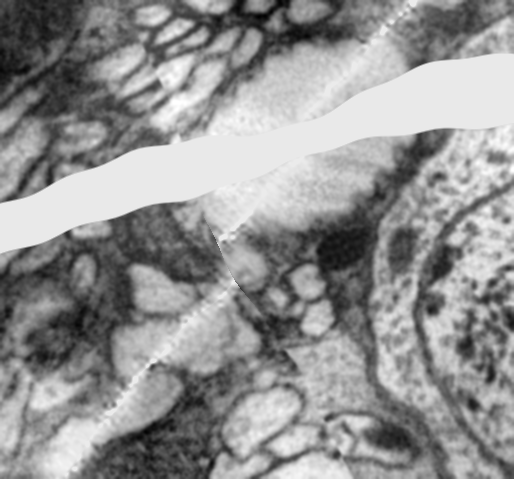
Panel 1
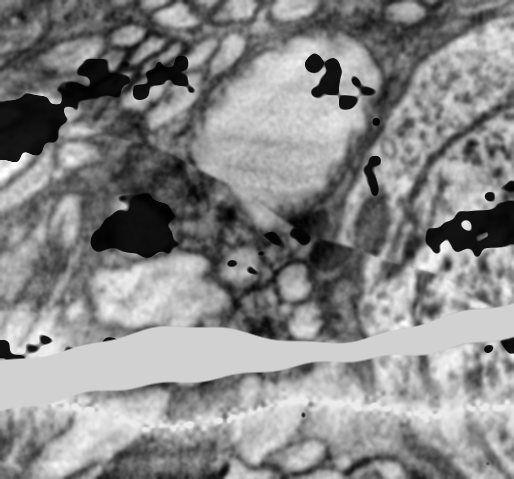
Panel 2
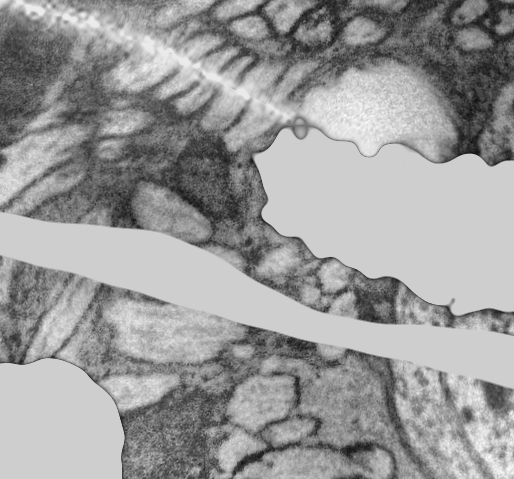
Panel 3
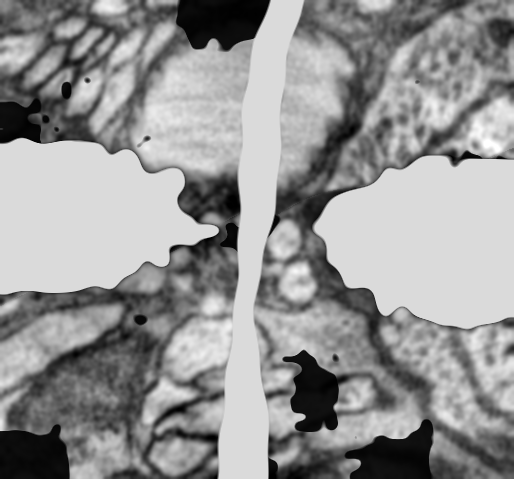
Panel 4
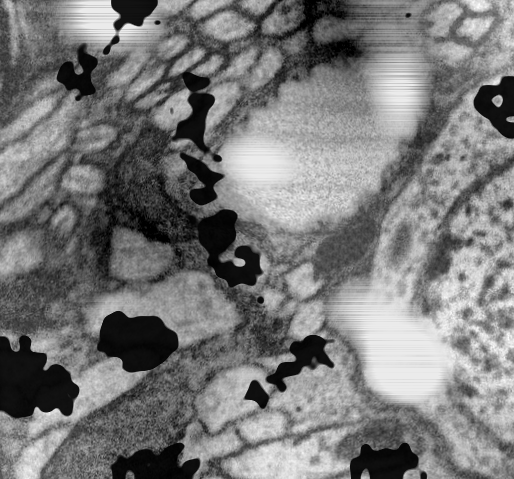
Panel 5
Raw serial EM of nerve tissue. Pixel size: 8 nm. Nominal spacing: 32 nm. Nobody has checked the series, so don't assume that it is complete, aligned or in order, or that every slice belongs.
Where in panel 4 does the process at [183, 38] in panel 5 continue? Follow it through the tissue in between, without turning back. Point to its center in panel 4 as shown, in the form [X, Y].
[74, 26]

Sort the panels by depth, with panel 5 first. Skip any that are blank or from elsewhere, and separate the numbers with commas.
5, 1, 2, 4, 3

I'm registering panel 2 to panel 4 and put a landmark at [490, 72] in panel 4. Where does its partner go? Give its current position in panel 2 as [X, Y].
[511, 84]

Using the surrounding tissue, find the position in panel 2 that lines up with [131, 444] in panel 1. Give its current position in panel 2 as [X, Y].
[141, 449]

